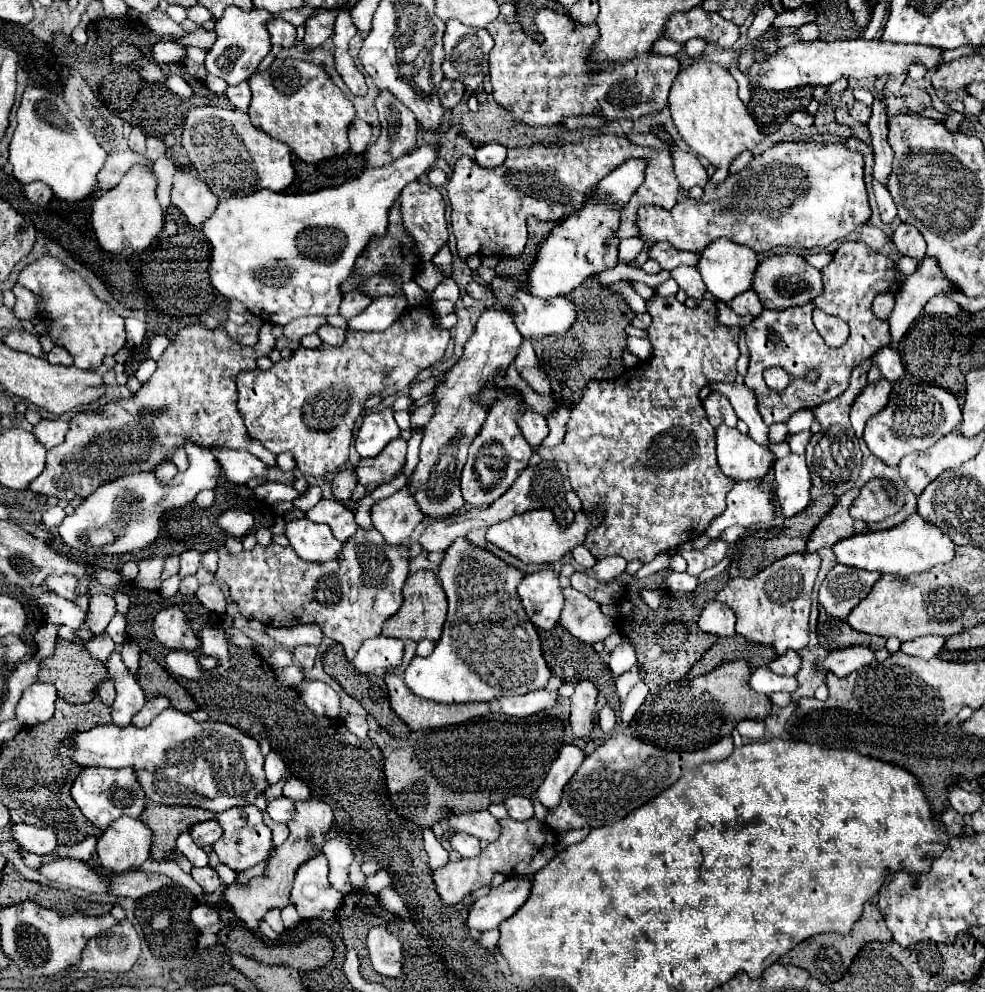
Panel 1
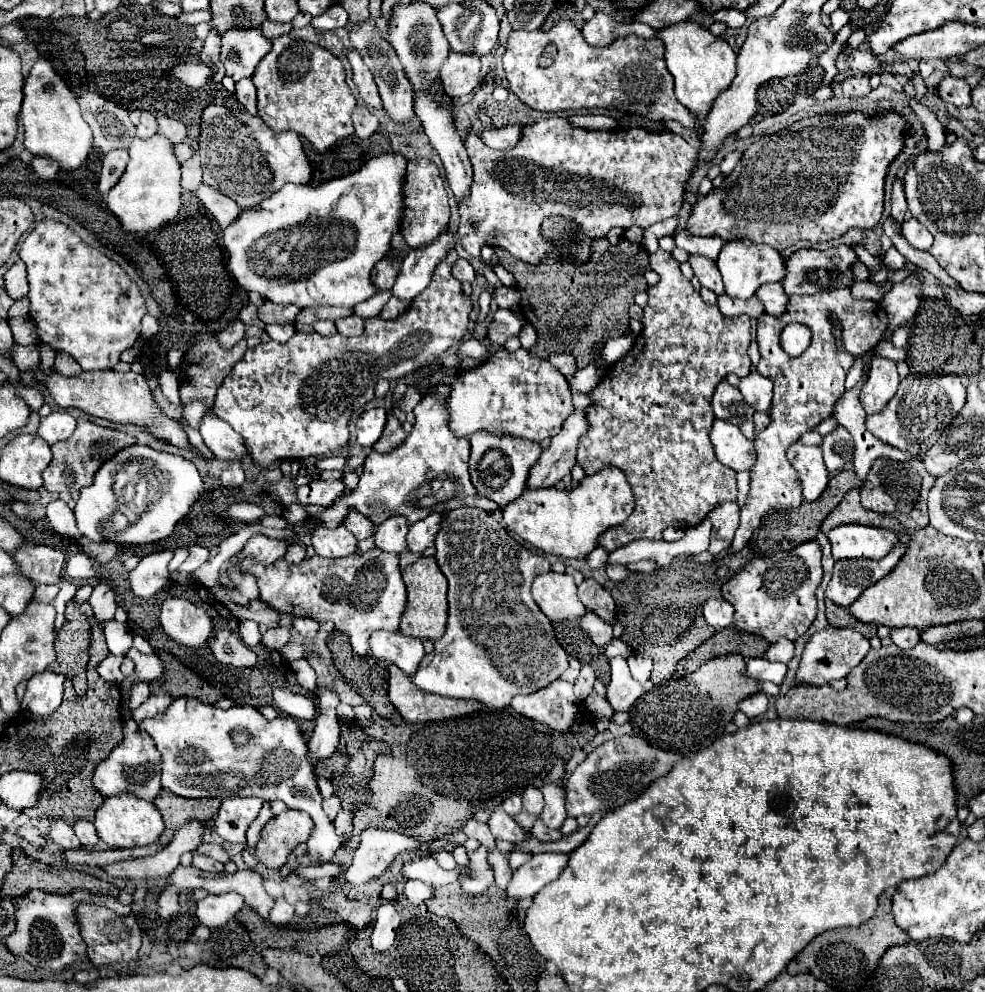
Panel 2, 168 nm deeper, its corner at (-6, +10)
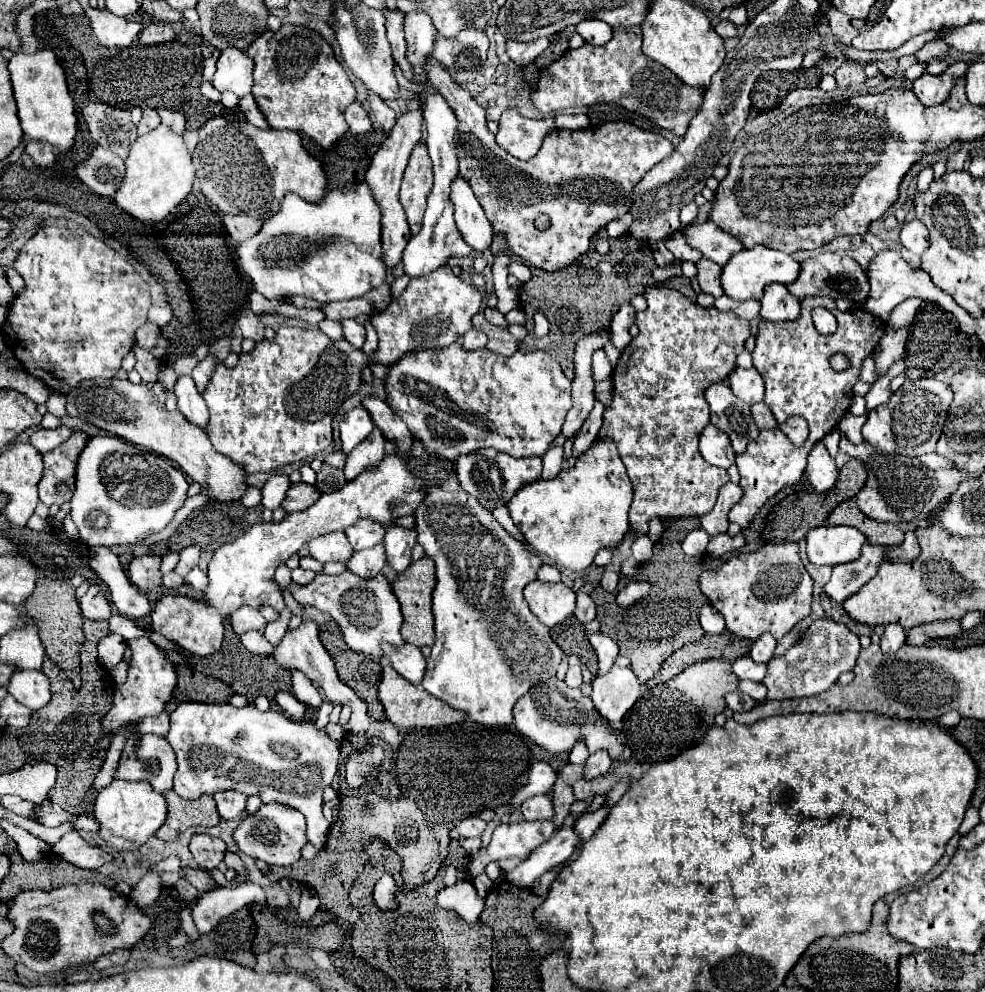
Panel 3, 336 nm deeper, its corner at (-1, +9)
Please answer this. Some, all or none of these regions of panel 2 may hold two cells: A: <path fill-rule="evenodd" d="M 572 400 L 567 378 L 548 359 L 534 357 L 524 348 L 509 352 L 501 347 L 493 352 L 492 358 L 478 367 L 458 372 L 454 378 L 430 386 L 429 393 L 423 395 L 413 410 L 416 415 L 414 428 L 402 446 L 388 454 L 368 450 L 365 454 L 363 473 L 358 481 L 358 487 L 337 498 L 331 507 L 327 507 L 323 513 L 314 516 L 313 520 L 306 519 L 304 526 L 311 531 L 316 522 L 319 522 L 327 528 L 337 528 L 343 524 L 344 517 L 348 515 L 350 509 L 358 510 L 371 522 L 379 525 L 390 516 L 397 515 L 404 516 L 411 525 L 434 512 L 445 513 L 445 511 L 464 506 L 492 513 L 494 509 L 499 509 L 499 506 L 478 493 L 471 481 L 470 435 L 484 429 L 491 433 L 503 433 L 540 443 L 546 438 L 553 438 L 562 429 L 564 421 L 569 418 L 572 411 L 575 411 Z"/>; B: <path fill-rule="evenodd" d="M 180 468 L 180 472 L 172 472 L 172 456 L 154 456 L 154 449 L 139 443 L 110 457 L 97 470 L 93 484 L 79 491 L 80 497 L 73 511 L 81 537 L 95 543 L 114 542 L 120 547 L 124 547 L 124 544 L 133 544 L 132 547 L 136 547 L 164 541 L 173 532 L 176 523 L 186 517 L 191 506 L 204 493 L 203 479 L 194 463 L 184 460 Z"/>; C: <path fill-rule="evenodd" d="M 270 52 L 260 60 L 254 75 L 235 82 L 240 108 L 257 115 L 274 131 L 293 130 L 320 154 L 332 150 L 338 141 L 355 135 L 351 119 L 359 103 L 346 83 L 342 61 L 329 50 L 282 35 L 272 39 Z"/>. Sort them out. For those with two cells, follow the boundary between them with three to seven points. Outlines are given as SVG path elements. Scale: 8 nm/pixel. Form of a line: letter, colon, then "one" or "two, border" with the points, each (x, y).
A: two, border (444, 382), (450, 386), (446, 398), (449, 427), (456, 436), (468, 437)
B: one
C: two, border (251, 77), (256, 88), (257, 114)

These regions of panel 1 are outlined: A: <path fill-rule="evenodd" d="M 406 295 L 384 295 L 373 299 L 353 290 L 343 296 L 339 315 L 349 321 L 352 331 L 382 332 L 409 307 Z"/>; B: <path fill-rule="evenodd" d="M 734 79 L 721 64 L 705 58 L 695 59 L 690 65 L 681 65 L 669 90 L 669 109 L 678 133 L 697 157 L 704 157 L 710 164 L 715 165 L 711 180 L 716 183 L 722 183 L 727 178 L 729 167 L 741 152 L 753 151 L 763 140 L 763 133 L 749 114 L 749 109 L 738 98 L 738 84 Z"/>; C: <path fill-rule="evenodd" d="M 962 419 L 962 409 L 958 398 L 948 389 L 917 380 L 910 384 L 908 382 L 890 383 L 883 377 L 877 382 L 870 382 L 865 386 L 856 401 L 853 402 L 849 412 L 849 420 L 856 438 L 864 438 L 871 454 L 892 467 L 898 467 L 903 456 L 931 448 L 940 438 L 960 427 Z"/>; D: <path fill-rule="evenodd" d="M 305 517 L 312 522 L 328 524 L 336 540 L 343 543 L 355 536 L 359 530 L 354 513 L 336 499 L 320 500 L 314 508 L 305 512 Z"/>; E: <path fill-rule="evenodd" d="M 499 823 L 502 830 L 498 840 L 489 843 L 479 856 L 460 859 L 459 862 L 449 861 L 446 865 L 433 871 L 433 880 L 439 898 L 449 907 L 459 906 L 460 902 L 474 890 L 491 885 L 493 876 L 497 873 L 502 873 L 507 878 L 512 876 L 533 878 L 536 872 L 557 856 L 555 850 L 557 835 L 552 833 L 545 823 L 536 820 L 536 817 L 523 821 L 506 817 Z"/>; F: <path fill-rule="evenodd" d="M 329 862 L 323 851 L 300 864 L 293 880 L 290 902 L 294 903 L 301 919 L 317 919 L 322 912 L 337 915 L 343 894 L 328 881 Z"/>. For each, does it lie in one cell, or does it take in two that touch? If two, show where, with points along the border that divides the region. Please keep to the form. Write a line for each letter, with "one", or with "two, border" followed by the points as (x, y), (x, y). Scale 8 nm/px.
A: two, border (373, 299), (361, 312), (348, 320)
B: one
C: two, border (893, 383), (887, 403), (866, 422), (862, 437)
D: one
E: one
F: one

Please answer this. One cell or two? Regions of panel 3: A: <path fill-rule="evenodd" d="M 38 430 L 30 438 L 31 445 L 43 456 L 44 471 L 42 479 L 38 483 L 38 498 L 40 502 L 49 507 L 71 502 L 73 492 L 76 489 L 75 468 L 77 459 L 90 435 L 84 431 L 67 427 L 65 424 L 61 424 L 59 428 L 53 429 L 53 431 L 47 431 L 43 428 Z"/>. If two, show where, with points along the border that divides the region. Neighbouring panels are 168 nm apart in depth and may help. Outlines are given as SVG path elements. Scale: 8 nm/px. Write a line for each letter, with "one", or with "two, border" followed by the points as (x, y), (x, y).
A: two, border (75, 430), (66, 441), (42, 454)

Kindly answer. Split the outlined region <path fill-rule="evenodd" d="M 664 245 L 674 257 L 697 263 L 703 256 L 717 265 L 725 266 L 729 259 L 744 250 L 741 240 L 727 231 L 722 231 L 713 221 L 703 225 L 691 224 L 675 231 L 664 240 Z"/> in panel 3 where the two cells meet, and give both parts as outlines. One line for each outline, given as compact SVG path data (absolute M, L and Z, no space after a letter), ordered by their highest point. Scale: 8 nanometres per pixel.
M713 221L703 225L691 224L681 229L691 248L698 249L717 265L725 266L729 259L744 250L741 240L727 231L722 231Z
M682 230L675 231L671 237L664 240L664 245L673 253L674 257L697 263L704 255L698 249L691 248Z

